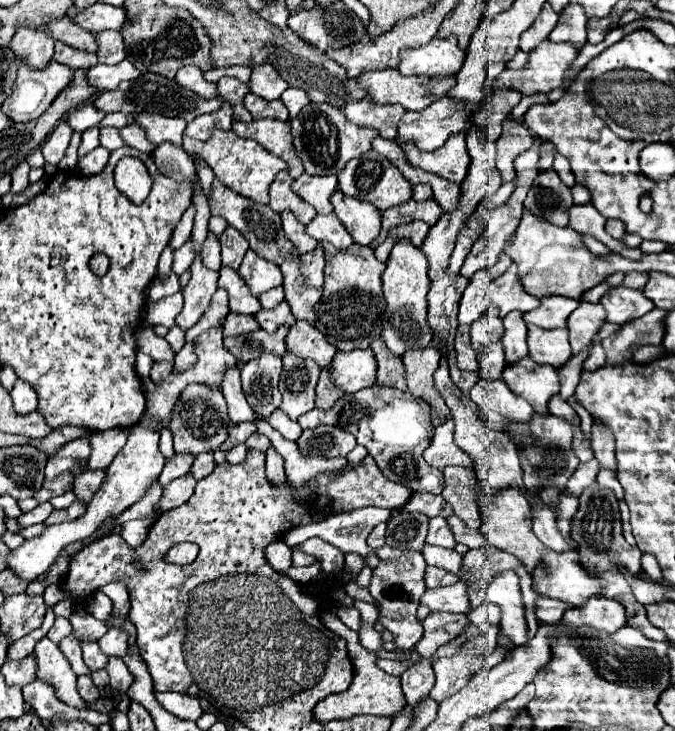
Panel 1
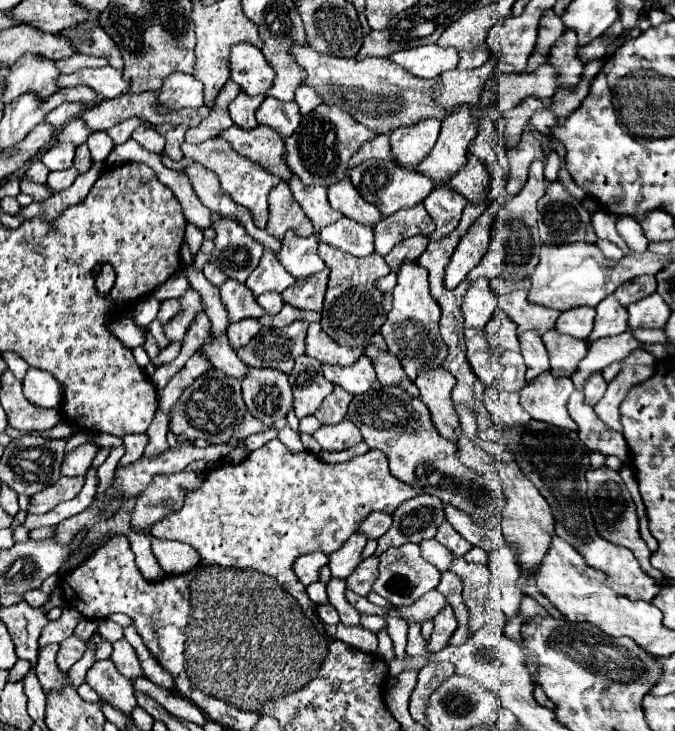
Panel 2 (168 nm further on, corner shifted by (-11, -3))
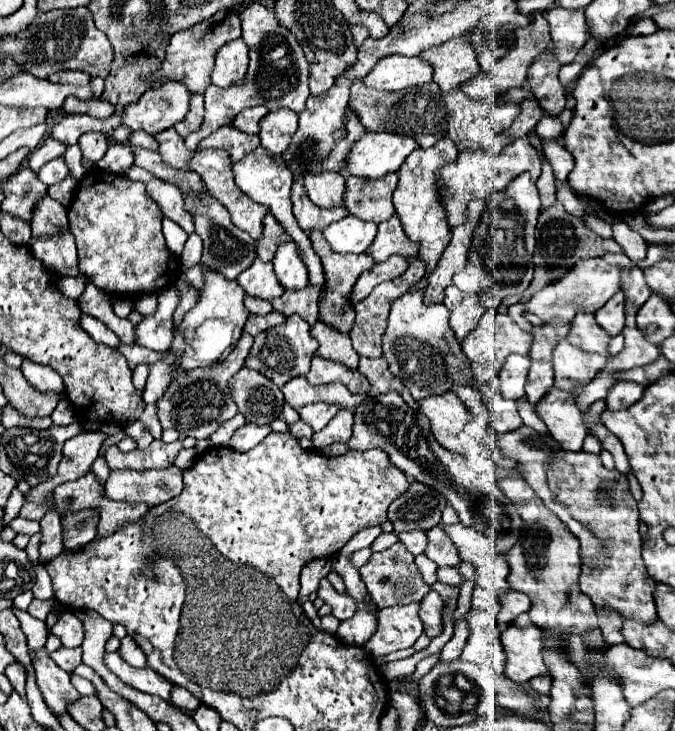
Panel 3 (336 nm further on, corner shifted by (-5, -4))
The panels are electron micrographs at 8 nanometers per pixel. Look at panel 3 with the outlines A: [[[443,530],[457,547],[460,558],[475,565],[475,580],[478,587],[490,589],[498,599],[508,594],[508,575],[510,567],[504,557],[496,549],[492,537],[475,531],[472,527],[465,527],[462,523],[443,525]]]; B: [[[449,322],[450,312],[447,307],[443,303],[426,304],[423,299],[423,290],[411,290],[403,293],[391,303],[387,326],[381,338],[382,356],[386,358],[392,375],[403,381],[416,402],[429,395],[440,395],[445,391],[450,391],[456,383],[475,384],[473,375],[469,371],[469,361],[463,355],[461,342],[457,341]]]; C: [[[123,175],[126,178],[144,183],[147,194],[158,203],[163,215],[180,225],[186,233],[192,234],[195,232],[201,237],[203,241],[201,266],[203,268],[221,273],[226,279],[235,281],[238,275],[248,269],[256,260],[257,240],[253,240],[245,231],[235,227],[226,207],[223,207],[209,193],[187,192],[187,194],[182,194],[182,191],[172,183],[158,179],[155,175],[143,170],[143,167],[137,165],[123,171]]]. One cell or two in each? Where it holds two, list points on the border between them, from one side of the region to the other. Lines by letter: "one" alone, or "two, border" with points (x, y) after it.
A: one
B: one
C: two, border (183, 194), (183, 205), (193, 217), (195, 231)

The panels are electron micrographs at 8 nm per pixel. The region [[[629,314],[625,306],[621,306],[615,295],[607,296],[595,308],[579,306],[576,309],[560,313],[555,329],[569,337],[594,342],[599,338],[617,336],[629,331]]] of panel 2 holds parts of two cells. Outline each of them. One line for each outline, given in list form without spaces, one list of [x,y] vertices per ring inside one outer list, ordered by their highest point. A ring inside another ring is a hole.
[[[615,295],[607,296],[606,299],[596,306],[594,328],[588,341],[594,342],[599,338],[617,336],[622,332],[629,331],[629,314],[625,306],[621,306]]]
[[[586,306],[566,310],[560,313],[555,329],[561,334],[569,334],[569,337],[587,341],[594,328],[595,315],[596,309]]]

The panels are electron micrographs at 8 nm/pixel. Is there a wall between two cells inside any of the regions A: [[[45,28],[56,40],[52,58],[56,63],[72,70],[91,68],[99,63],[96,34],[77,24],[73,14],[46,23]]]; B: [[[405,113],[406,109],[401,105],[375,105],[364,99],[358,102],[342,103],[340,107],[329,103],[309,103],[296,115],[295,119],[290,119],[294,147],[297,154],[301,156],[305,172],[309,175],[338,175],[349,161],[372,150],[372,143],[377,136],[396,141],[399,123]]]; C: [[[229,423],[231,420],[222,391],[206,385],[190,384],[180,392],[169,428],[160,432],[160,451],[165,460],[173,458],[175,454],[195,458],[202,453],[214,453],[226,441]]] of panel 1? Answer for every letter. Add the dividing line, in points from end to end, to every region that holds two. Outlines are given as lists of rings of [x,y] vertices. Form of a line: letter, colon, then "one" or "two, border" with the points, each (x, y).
A: two, border (56, 42), (67, 42), (78, 49), (95, 52)
B: two, border (340, 107), (339, 109), (348, 120), (364, 126), (371, 126), (379, 135)
C: two, border (168, 428), (172, 434), (175, 453)

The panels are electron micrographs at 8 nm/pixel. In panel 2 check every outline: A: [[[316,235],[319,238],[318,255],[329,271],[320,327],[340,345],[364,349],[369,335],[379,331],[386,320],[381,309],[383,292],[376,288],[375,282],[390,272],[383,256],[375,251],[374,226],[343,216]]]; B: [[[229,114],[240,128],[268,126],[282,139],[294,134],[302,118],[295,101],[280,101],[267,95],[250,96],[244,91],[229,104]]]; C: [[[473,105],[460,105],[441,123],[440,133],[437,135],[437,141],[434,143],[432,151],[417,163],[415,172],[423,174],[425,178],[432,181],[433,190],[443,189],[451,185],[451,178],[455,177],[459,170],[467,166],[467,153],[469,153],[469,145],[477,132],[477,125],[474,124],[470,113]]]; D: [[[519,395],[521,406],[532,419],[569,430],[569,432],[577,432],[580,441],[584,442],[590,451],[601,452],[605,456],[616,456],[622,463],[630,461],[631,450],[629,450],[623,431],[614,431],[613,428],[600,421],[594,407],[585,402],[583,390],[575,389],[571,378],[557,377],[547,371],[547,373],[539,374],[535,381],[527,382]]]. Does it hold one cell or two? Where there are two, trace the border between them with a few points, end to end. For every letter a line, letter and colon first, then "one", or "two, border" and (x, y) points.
A: two, border (319, 241), (328, 243), (354, 256), (363, 256), (374, 252)
B: two, border (267, 97), (254, 112), (255, 120), (259, 124)
C: one
D: two, border (575, 389), (569, 395), (566, 411), (576, 424), (577, 431)

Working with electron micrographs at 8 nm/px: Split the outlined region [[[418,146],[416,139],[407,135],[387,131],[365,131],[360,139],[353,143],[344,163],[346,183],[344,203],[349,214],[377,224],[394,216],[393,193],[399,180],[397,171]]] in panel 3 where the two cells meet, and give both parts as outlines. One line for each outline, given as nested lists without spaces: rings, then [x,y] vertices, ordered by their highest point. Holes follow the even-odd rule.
[[[365,131],[356,143],[353,143],[344,163],[344,175],[371,180],[380,179],[386,174],[397,172],[408,158],[410,153],[417,149],[419,143],[407,135],[399,135],[387,131],[371,132]]]
[[[397,172],[371,180],[345,175],[345,208],[364,221],[380,224],[395,215],[393,193],[397,187]]]

